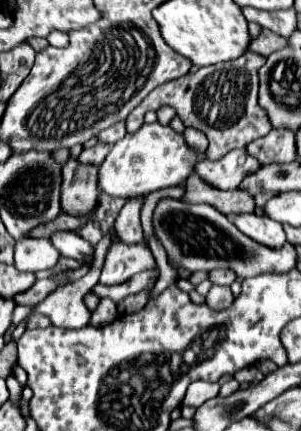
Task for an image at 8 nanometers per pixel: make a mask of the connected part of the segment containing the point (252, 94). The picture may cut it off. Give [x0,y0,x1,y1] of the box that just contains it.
[126,53,268,161]

